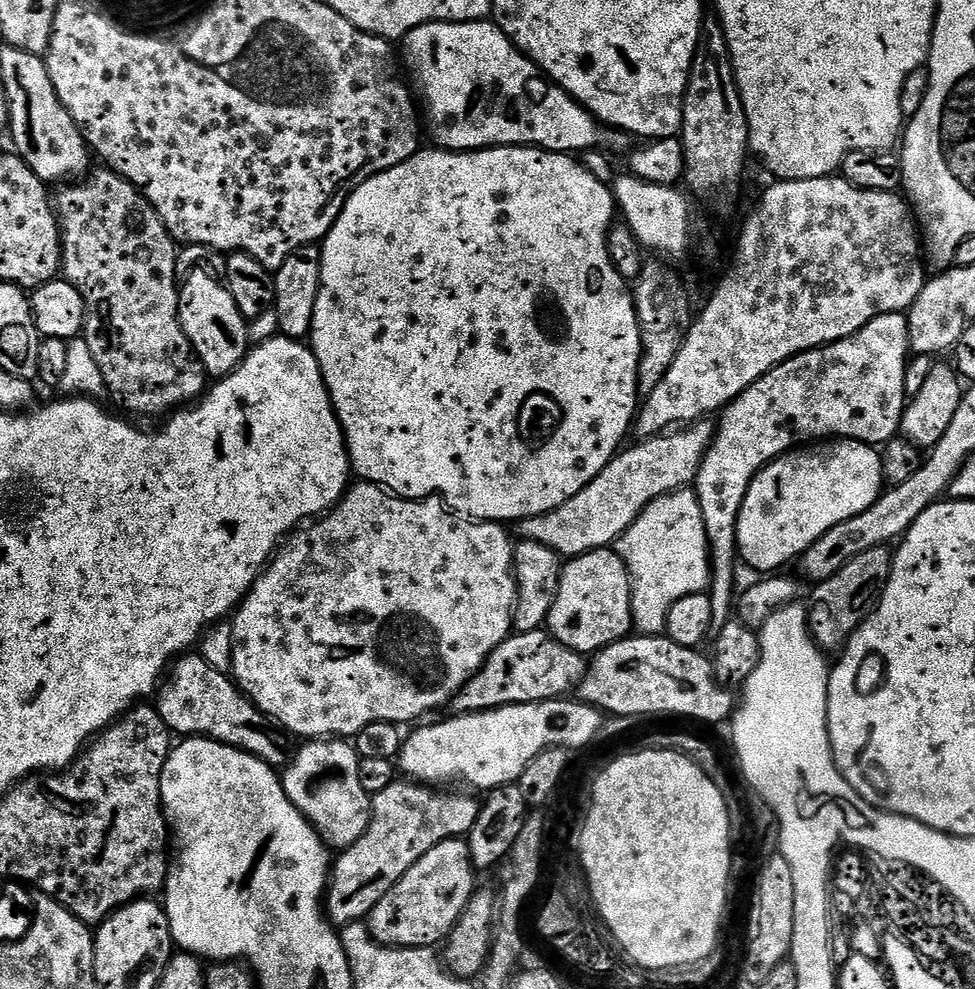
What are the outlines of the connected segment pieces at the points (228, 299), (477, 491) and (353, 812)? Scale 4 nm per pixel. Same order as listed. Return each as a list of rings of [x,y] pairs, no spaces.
[[[195,270],[183,277],[180,288],[180,321],[186,338],[190,338],[209,377],[223,378],[230,375],[250,351],[249,321],[238,310],[238,302],[234,302],[227,284],[209,271]]]
[[[501,146],[498,148],[482,148],[471,152],[449,152],[447,150],[435,150],[427,152],[421,150],[415,152],[406,162],[398,162],[398,166],[390,166],[390,170],[382,170],[362,186],[358,186],[348,195],[348,200],[342,206],[334,226],[326,237],[328,248],[319,249],[320,262],[320,289],[318,290],[318,302],[314,306],[314,322],[310,333],[310,347],[318,358],[318,366],[322,378],[328,387],[328,393],[332,399],[332,409],[340,420],[340,429],[344,432],[344,444],[348,447],[348,459],[353,473],[356,472],[361,481],[378,484],[387,488],[396,496],[407,500],[427,500],[439,498],[452,509],[453,512],[470,520],[490,520],[493,522],[519,522],[546,514],[562,502],[574,498],[578,490],[582,490],[611,462],[613,456],[621,451],[625,443],[624,435],[633,427],[638,411],[638,381],[639,381],[639,320],[636,317],[636,302],[633,299],[633,289],[624,281],[624,276],[617,265],[610,262],[608,253],[608,232],[614,227],[615,216],[618,216],[618,200],[613,189],[609,185],[599,181],[590,170],[584,168],[581,161],[575,155],[567,152],[548,152],[545,148],[531,146]]]
[[[312,738],[295,749],[290,763],[283,769],[282,783],[290,802],[309,820],[320,833],[320,839],[332,850],[350,847],[362,836],[368,823],[372,821],[372,797],[362,790],[358,782],[358,766],[361,758],[355,747],[344,738]]]

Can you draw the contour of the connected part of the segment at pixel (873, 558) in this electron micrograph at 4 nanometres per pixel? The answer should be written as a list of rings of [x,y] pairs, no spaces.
[[[888,546],[865,550],[858,554],[858,558],[850,558],[850,562],[846,562],[846,566],[838,570],[838,574],[826,578],[811,589],[812,597],[806,600],[808,630],[816,645],[825,653],[839,653],[854,634],[854,630],[858,630],[860,623],[872,613],[884,591],[884,584],[890,578],[893,555],[893,549]]]

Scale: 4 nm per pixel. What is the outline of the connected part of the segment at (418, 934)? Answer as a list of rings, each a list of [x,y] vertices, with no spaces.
[[[457,838],[438,842],[434,850],[426,850],[426,854],[422,854],[422,858],[418,858],[418,862],[414,862],[414,866],[406,870],[406,874],[402,874],[400,881],[378,901],[372,912],[368,913],[366,923],[369,934],[387,948],[432,948],[436,943],[439,945],[447,941],[452,927],[464,912],[477,887],[475,875],[477,876],[477,873],[468,858],[467,839]]]

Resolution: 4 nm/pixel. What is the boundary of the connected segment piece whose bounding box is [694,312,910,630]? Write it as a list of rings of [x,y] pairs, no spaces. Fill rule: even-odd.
[[[903,312],[882,314],[866,322],[862,330],[838,342],[811,348],[774,366],[719,413],[720,424],[718,420],[712,444],[702,458],[702,466],[694,481],[698,506],[702,506],[702,522],[706,526],[708,563],[712,566],[710,606],[714,610],[713,629],[718,630],[726,626],[734,616],[734,597],[738,592],[738,587],[736,588],[738,514],[742,510],[742,502],[757,472],[771,464],[776,457],[791,453],[797,446],[803,445],[800,444],[803,440],[813,439],[812,441],[820,442],[825,438],[843,438],[873,446],[887,444],[900,432],[900,420],[904,417],[906,403],[904,383],[909,359],[907,315]]]

